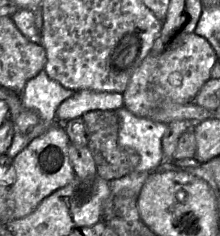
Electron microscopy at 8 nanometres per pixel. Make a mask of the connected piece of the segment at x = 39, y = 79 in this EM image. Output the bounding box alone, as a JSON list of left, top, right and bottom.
[21,70,74,124]

